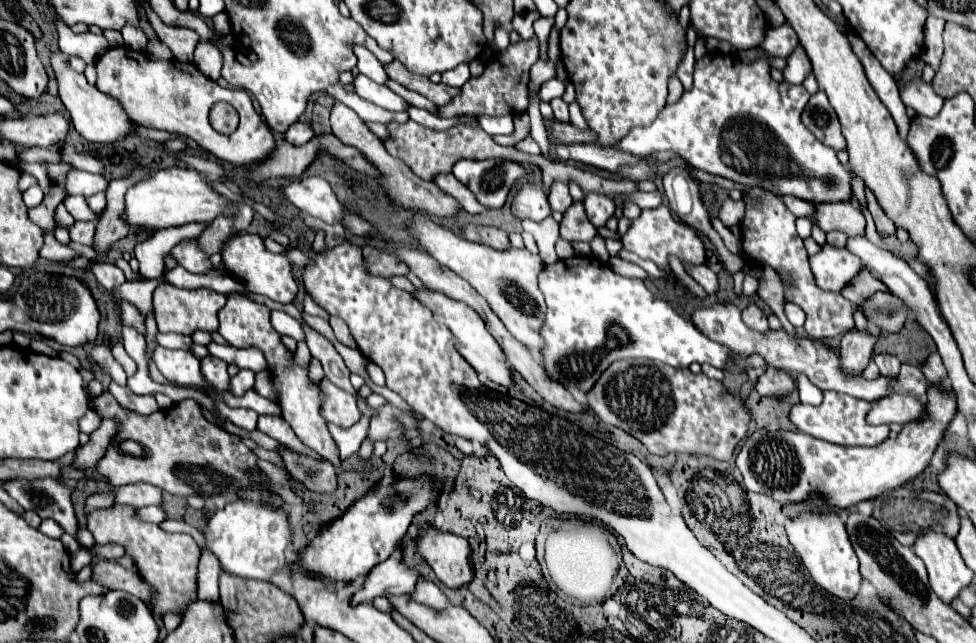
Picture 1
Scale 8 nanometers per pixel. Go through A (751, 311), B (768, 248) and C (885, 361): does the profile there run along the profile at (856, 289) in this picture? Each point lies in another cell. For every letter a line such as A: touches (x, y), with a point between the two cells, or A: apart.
A: apart
B: touches (848, 299)
C: apart

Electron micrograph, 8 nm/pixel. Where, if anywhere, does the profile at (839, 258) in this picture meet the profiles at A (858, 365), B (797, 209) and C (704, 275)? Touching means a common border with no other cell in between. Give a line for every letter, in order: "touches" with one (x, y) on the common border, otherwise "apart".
A: apart
B: apart
C: apart

